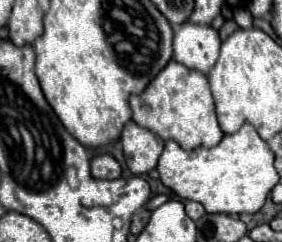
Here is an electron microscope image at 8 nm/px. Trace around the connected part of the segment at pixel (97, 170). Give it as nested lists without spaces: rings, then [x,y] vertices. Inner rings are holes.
[[[102,154],[102,156],[94,156],[92,164],[90,164],[90,174],[94,178],[120,178],[120,164],[110,156],[110,154]]]

